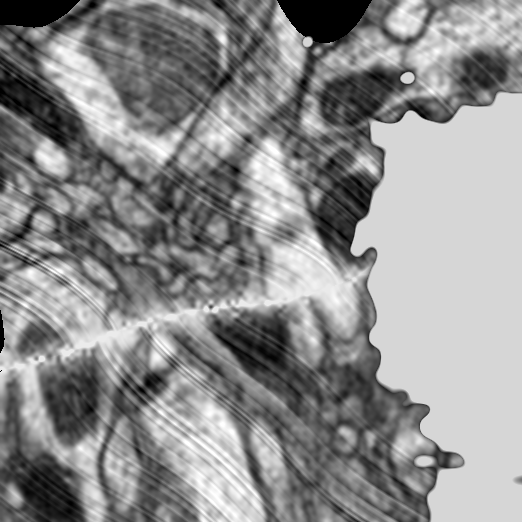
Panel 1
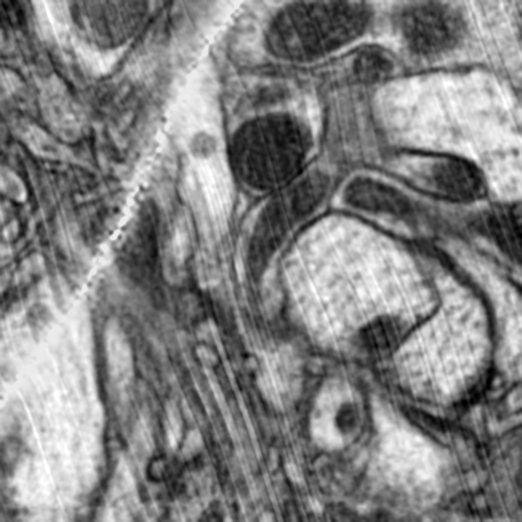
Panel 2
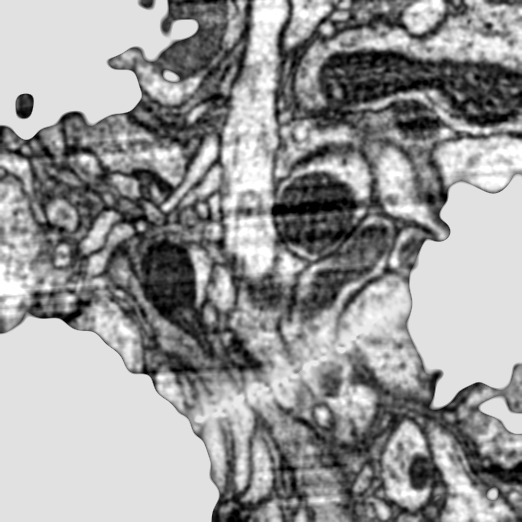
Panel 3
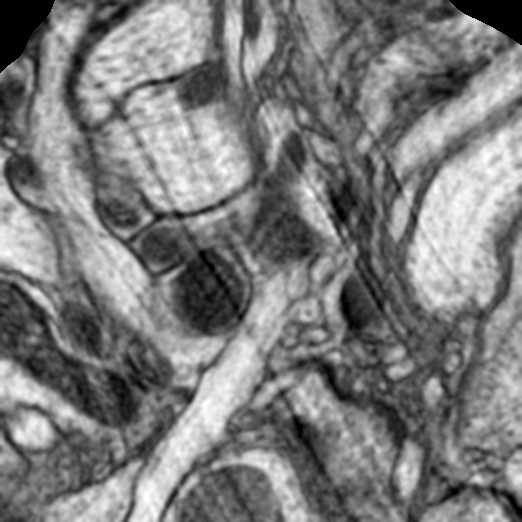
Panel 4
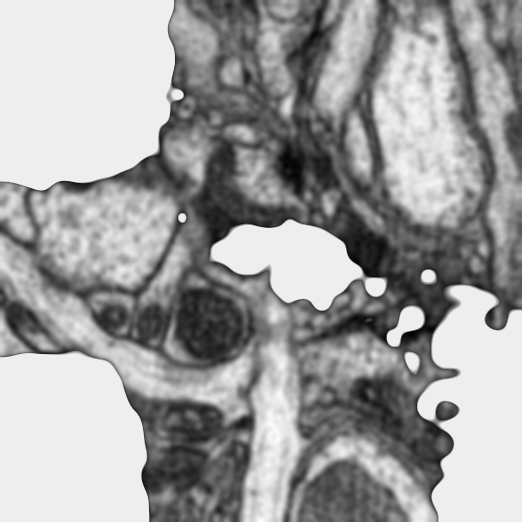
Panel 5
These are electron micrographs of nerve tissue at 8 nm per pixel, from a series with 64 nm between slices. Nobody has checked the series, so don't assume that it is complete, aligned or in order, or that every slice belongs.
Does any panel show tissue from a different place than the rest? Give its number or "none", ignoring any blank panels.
none

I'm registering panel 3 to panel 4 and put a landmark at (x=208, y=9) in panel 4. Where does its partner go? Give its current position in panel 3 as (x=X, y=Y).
(x=486, y=448)

